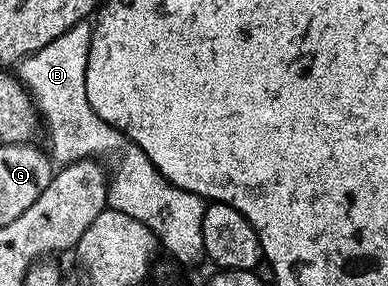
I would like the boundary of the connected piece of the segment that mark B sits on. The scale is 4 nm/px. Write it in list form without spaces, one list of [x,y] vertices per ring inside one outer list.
[[[90,21],[78,22],[69,28],[69,32],[57,36],[57,40],[45,44],[45,48],[30,54],[17,66],[17,77],[31,95],[35,109],[41,115],[45,134],[47,130],[47,138],[51,141],[50,157],[59,164],[80,162],[86,158],[108,158],[112,166],[107,183],[108,207],[125,212],[125,216],[133,216],[133,220],[141,220],[145,228],[155,233],[158,245],[162,249],[164,246],[180,267],[195,266],[199,261],[202,263],[205,255],[201,220],[205,216],[207,202],[201,196],[167,182],[149,156],[145,156],[143,149],[123,131],[105,124],[105,120],[101,120],[89,104],[89,96],[85,92],[85,72],[92,29]]]

